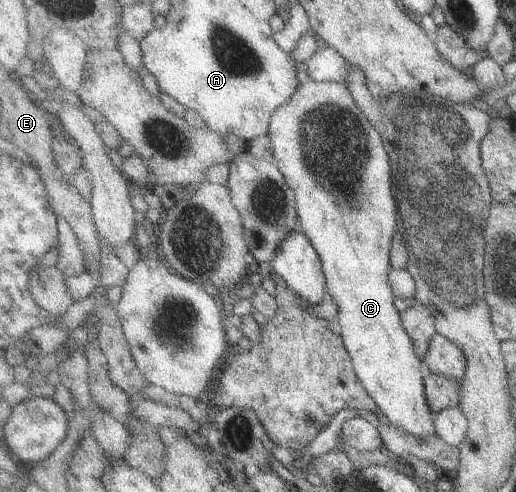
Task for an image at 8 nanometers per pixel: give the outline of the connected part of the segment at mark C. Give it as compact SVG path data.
M309 81L308 83L300 83L300 88L284 105L273 113L270 127L268 130L270 141L272 142L272 162L275 163L281 172L285 175L286 181L292 186L296 194L296 209L299 216L299 230L305 233L315 250L320 255L322 266L324 268L324 275L326 276L326 286L328 296L333 300L338 308L337 324L340 335L344 340L344 345L349 351L352 358L354 369L361 382L365 385L368 393L375 399L379 405L381 413L396 427L402 428L413 436L418 436L422 439L430 439L437 436L436 434L436 417L435 412L429 406L428 398L426 397L426 390L424 385L425 377L430 373L430 368L421 360L416 353L415 343L412 335L402 323L402 313L396 307L396 295L393 292L392 286L389 284L388 276L392 273L392 246L394 243L393 236L397 232L397 204L393 198L393 172L391 172L391 158L385 150L383 144L383 136L373 126L369 120L368 115L361 110L357 104L356 99L352 95L352 91L348 89L345 83L338 83L335 81Z

